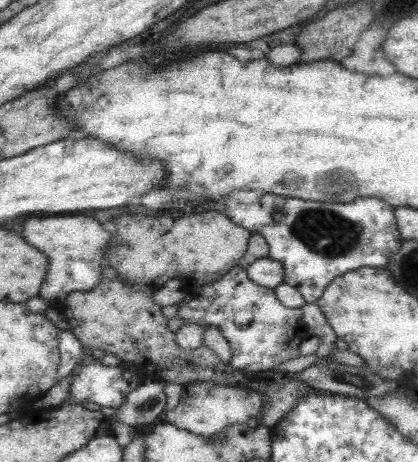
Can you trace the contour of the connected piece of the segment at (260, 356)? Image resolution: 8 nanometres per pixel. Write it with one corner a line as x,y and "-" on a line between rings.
238,265
233,266
223,277
216,278
210,285
200,286
199,292
186,292
178,305
177,315
184,323
198,323
203,326
203,330
215,326
230,348
231,357
227,363
237,371
248,375
270,371
273,366
298,357
300,343
309,337
309,334
306,334
306,325
302,322
300,309
282,306
273,289
251,282
247,278
247,272

